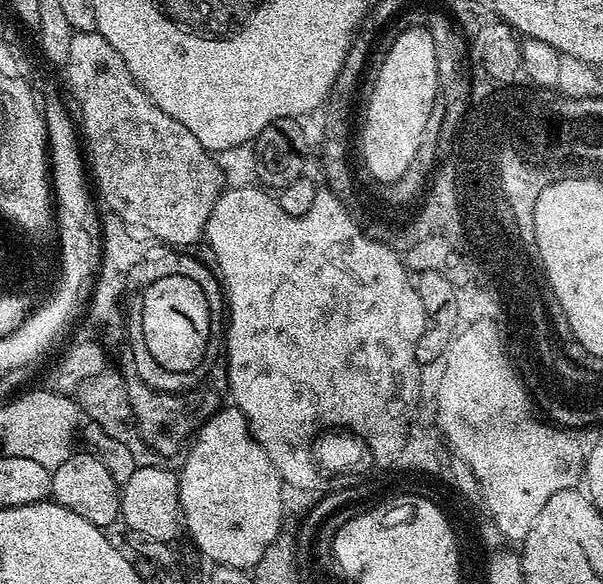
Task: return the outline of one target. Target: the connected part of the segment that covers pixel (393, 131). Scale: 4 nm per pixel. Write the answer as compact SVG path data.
M414 26L402 31L388 49L383 50L384 62L376 73L376 86L368 97L368 106L364 109L364 130L360 133L360 153L364 156L364 165L368 173L379 183L389 183L404 175L414 155L422 143L430 111L438 102L440 79L438 57L434 51L431 33L422 26Z

